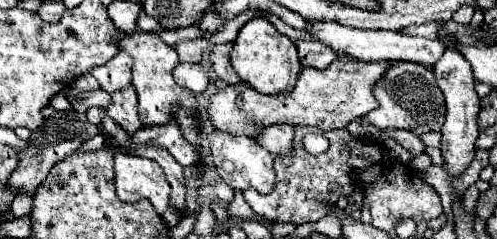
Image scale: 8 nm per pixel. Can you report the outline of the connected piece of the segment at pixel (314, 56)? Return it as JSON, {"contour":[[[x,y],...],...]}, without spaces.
{"contour":[[[298,40],[296,42],[296,48],[298,48],[298,56],[300,56],[300,64],[306,68],[326,68],[330,66],[338,56],[334,50],[330,50],[328,46],[320,44],[320,42],[306,42],[306,40]]]}

